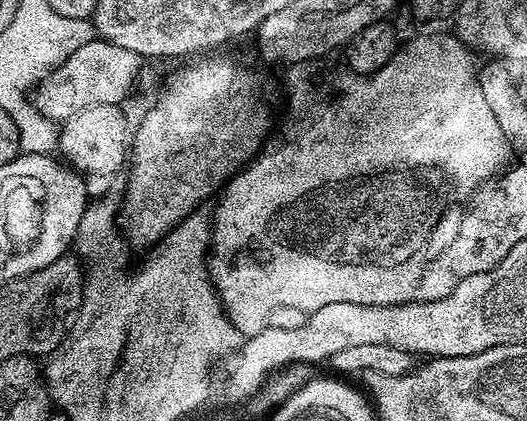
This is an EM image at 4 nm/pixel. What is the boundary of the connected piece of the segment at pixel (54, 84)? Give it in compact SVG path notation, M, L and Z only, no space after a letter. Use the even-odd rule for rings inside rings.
M99 37L91 39L82 45L82 49L74 49L74 53L70 53L62 65L55 67L45 79L36 84L34 106L48 119L63 121L74 117L74 113L82 113L84 107L123 104L123 99L140 75L140 63L142 56L130 49L122 49L122 45L114 45Z

